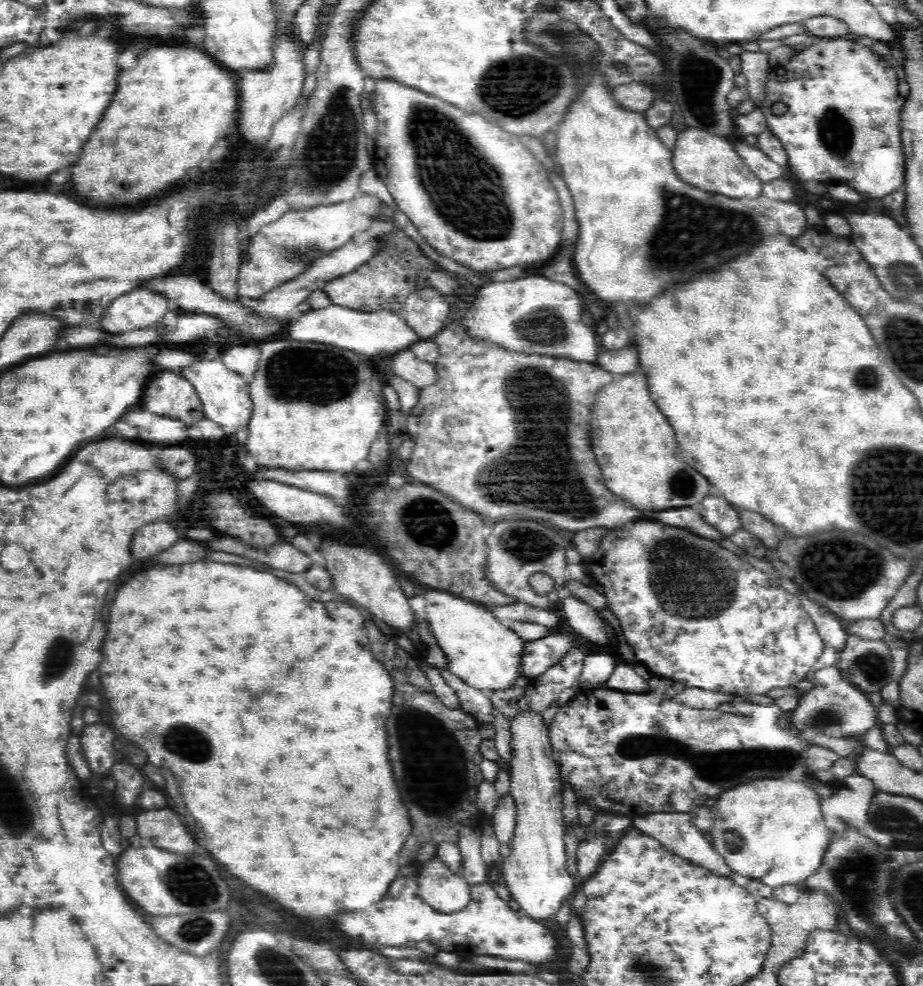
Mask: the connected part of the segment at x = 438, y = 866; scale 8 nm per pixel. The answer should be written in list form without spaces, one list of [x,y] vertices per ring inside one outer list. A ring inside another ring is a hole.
[[[438,856],[422,862],[416,879],[418,894],[428,905],[443,912],[463,910],[469,902],[470,884]]]

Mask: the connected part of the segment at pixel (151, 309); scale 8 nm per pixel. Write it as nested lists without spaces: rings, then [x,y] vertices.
[[[134,290],[116,298],[100,320],[100,330],[109,336],[152,326],[168,311],[166,299],[146,290]]]

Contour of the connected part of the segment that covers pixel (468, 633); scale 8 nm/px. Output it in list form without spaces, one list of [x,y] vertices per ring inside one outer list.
[[[430,589],[425,595],[426,620],[436,644],[444,652],[447,669],[468,685],[489,691],[511,691],[518,680],[518,662],[524,641],[508,626],[502,624],[486,606]]]

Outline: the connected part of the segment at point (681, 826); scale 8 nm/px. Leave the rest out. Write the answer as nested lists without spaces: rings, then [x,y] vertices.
[[[654,813],[642,818],[635,818],[631,821],[631,827],[655,838],[671,853],[677,854],[695,865],[704,866],[716,874],[730,877],[733,870],[728,866],[726,859],[714,848],[707,833],[698,830],[691,821],[692,817],[689,813]]]

